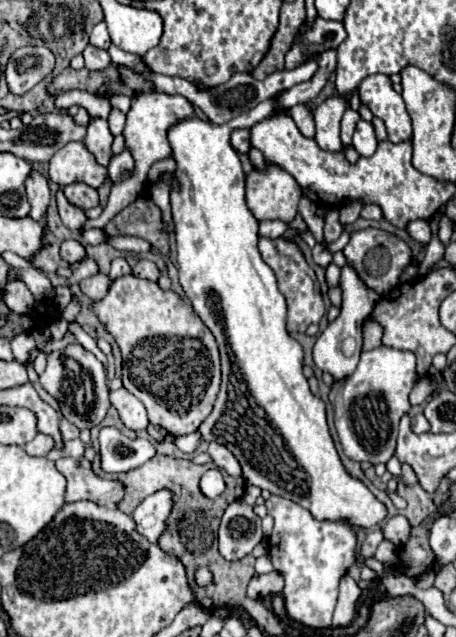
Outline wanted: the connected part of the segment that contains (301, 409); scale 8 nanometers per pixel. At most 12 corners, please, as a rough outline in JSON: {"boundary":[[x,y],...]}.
{"boundary":[[228,124],[168,130],[180,284],[222,386],[198,430],[316,520],[350,476],[258,252]]}

